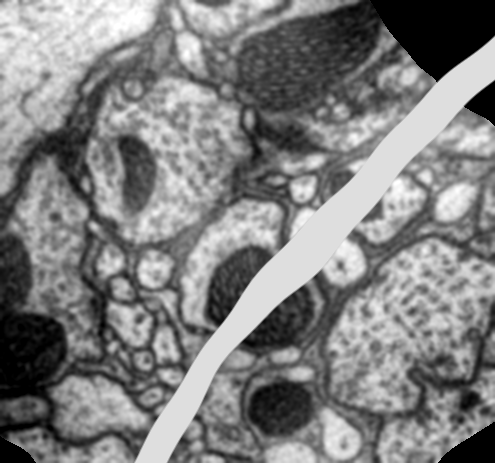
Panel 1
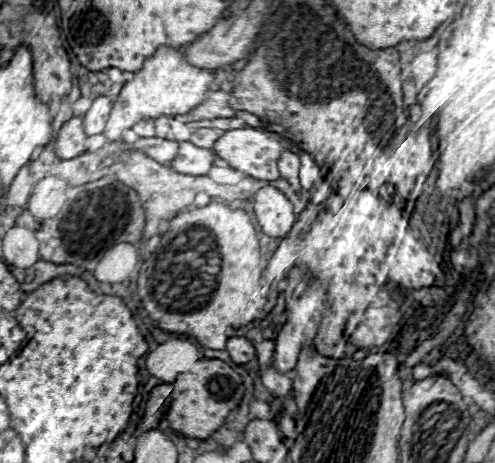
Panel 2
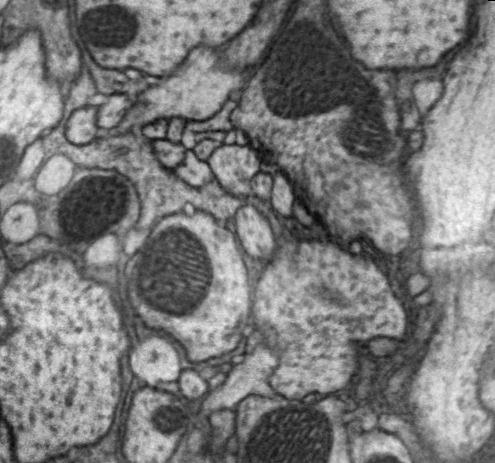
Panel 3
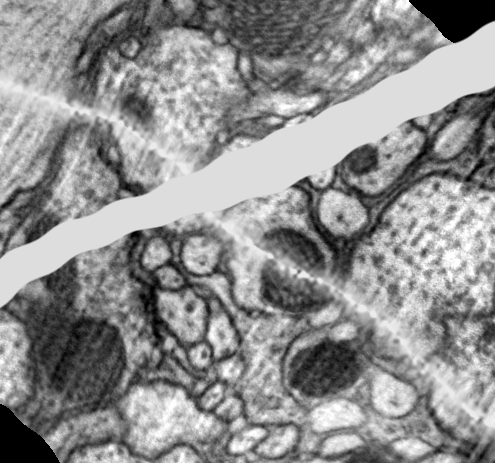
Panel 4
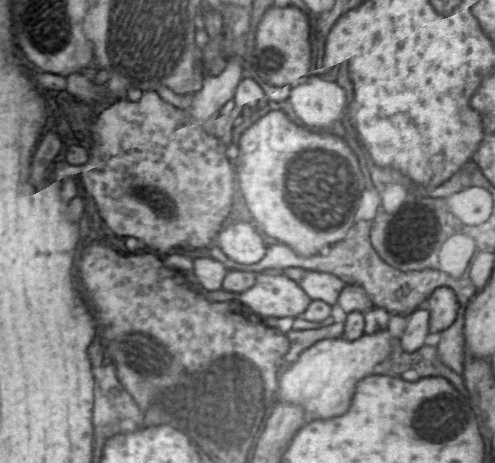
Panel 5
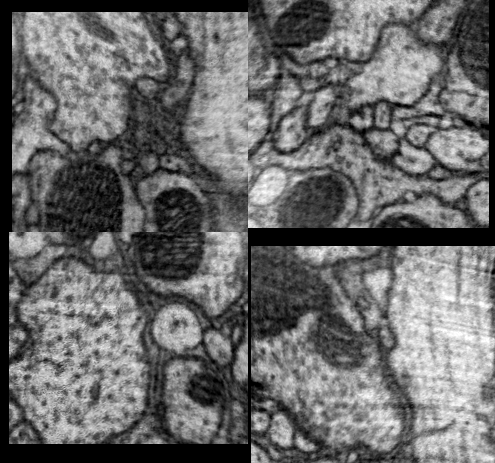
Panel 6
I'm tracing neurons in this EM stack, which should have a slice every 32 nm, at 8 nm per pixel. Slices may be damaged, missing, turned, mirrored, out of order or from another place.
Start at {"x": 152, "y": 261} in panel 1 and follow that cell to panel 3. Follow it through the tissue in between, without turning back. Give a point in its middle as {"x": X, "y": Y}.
{"x": 255, "y": 236}

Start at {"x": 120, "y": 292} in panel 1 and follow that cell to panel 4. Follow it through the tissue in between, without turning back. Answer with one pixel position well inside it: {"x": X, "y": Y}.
{"x": 169, "y": 276}

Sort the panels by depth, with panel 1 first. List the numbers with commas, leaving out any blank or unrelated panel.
1, 4, 5, 6, 3, 2

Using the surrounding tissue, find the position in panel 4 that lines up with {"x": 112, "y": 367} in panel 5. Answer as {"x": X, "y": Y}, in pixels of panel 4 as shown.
{"x": 16, "y": 220}

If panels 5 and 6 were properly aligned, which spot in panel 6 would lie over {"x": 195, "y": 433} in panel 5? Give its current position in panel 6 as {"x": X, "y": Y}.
{"x": 285, "y": 257}

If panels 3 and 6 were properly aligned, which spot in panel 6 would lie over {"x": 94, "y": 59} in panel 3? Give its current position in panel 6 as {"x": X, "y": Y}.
{"x": 294, "y": 60}

